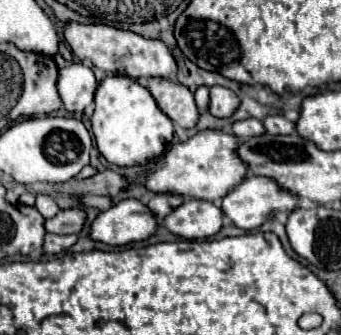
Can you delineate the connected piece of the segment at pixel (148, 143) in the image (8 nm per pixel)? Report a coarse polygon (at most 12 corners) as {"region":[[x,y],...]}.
{"region":[[135,79],[95,91],[93,135],[119,167],[147,165],[173,139],[171,119]]}

